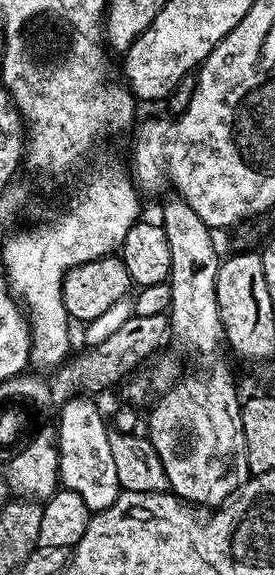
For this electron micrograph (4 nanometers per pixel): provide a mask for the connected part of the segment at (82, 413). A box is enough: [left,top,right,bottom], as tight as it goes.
[56,395,121,512]

